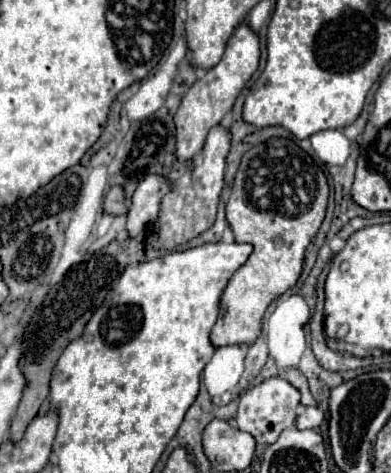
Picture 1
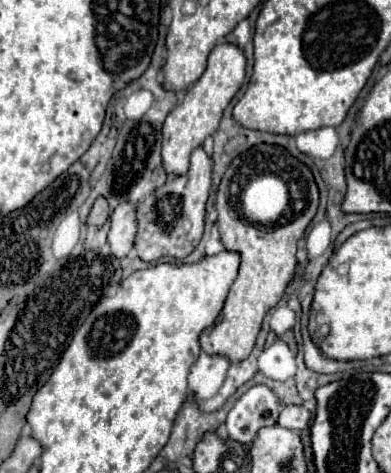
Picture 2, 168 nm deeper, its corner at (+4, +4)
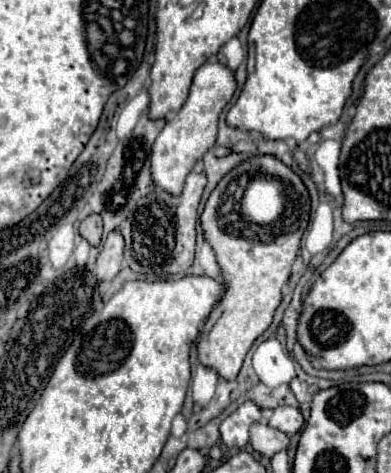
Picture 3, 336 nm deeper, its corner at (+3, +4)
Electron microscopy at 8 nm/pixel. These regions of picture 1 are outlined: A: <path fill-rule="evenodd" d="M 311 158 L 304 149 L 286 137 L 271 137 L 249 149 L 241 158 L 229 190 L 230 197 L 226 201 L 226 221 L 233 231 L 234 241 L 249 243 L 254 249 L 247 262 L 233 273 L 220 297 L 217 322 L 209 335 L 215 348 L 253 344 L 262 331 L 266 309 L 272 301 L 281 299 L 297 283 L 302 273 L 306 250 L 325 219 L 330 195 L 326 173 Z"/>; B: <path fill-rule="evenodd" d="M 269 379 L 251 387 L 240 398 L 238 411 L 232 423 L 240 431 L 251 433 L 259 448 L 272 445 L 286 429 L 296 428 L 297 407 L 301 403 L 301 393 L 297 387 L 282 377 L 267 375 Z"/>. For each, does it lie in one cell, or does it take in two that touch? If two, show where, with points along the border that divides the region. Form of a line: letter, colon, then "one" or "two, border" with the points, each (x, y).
A: one
B: one

